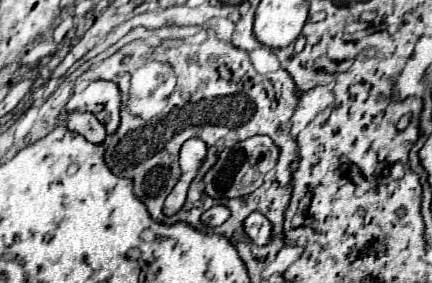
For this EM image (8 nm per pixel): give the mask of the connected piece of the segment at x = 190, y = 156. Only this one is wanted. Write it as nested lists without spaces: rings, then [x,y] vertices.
[[[190,138],[180,150],[180,168],[200,168],[206,156],[206,144],[200,138]]]

